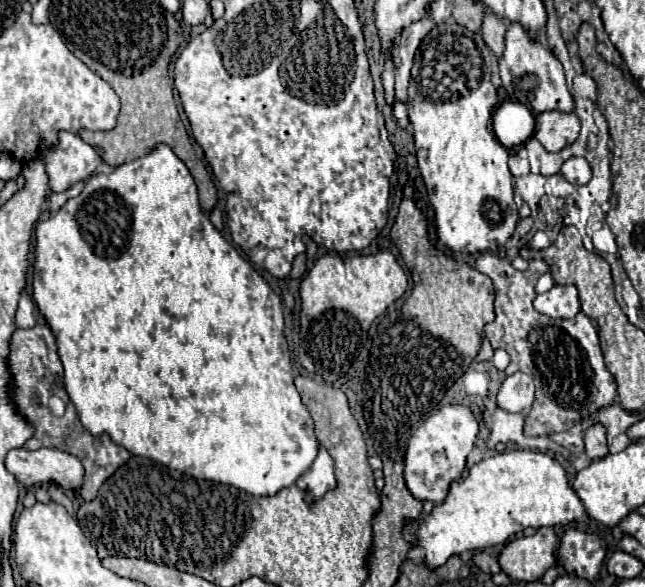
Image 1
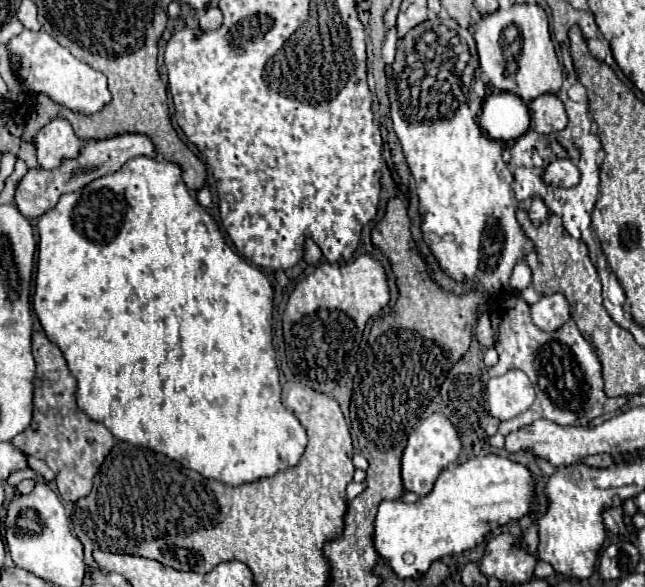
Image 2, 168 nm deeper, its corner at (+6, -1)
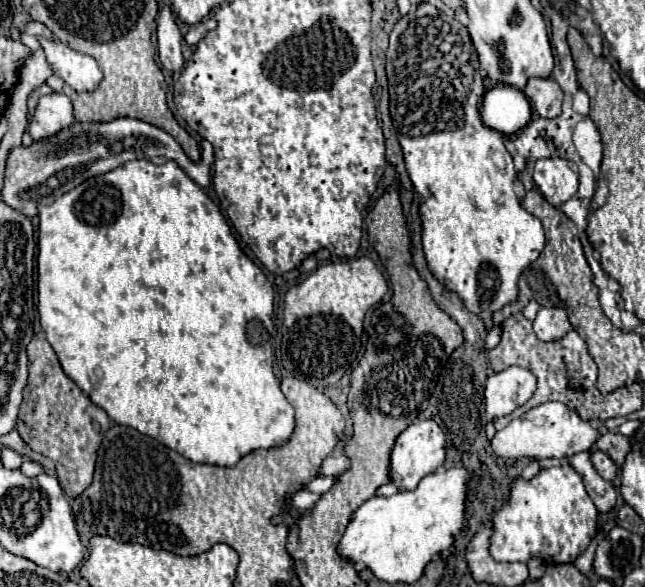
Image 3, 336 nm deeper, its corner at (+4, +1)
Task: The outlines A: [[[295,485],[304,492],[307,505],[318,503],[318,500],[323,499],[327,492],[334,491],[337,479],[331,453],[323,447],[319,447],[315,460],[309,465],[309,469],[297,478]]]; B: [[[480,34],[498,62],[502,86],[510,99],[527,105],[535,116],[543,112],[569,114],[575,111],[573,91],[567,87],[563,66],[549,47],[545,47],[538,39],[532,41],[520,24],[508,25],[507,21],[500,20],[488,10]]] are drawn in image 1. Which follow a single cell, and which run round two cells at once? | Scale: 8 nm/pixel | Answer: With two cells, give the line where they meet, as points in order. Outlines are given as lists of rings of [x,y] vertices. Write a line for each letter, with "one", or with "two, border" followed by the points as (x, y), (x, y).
A: one
B: two, border (509, 25), (505, 33), (504, 50), (501, 57), (497, 60)

